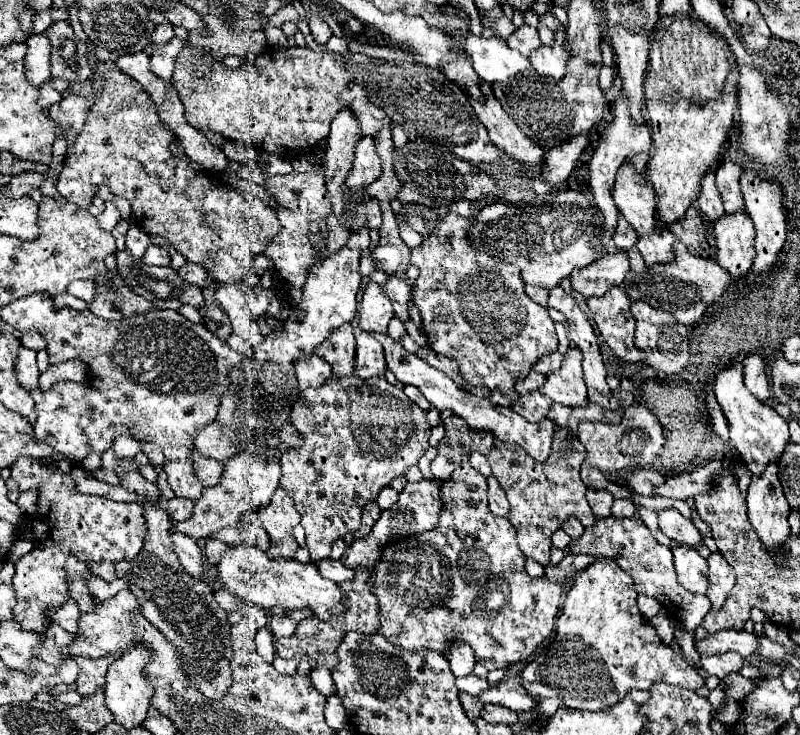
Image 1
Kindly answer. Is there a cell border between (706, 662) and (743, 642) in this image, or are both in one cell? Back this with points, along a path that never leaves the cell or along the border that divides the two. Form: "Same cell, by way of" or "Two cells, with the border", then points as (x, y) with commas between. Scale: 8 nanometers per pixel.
Two cells, with the border (701, 655), (726, 653), (732, 651), (735, 653), (739, 653), (741, 657), (744, 657), (744, 660), (748, 661)

